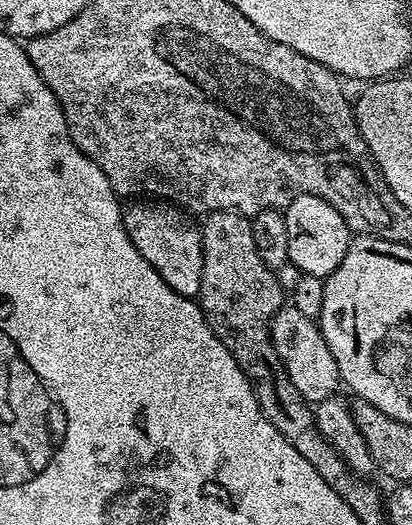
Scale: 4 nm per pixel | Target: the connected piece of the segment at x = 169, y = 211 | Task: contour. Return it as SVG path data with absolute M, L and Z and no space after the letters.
M135 197L130 201L124 202L121 207L123 213L123 224L125 225L125 233L129 233L129 241L133 241L133 249L137 249L137 253L141 253L141 257L145 257L145 261L149 261L149 265L153 265L153 269L157 269L157 273L161 277L161 281L165 281L165 285L169 285L169 289L173 289L182 295L198 296L201 289L201 269L203 268L203 232L198 222L194 223L192 216L188 214L184 208L166 201L156 201L151 197Z

